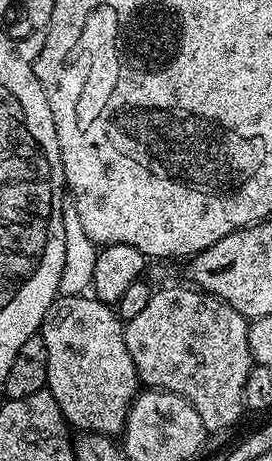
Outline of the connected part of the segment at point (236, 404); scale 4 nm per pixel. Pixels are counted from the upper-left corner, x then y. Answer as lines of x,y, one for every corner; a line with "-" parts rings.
185,287
186,289
158,289
152,295
152,299
148,299
148,303
140,310
140,315
136,315
136,319
125,322
124,325
124,343
128,347
128,355
132,355
132,363
138,372
138,380
143,386
151,389
165,389
168,393
180,395
187,401
196,411
196,415
200,415
202,426
206,428
207,434
216,431
233,430
233,425
241,419
244,414
244,385
248,383
248,375
250,370
254,368
256,362
250,353
248,345
248,331
250,326
247,318
242,317
228,303
224,303
220,298
214,297
210,293
201,292
193,287

